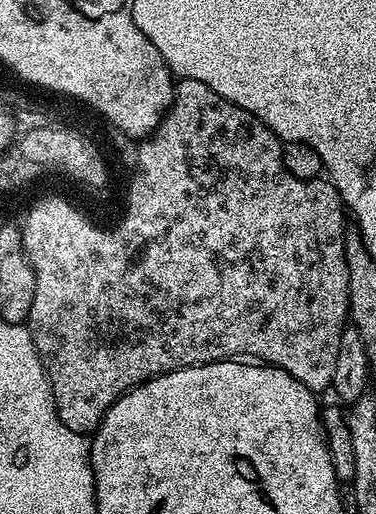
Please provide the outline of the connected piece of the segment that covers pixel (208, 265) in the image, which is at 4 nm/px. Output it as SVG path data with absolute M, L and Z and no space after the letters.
M181 79L176 84L173 106L157 130L144 141L138 142L135 148L137 168L133 171L133 180L129 179L127 183L129 218L121 223L118 231L94 231L65 203L48 197L41 197L26 213L25 223L20 224L23 249L31 269L35 269L35 302L31 304L27 326L45 366L63 425L72 431L92 433L103 421L113 402L126 395L131 388L184 367L220 363L223 359L248 357L278 367L291 373L291 377L298 379L308 391L314 393L333 386L335 360L339 358L339 337L349 317L345 260L347 211L343 206L343 196L337 192L336 186L325 177L300 179L291 174L287 165L283 165L283 144L271 128L263 125L263 121L251 113L239 109L239 105L219 97L215 89L207 89L203 81L194 79Z

